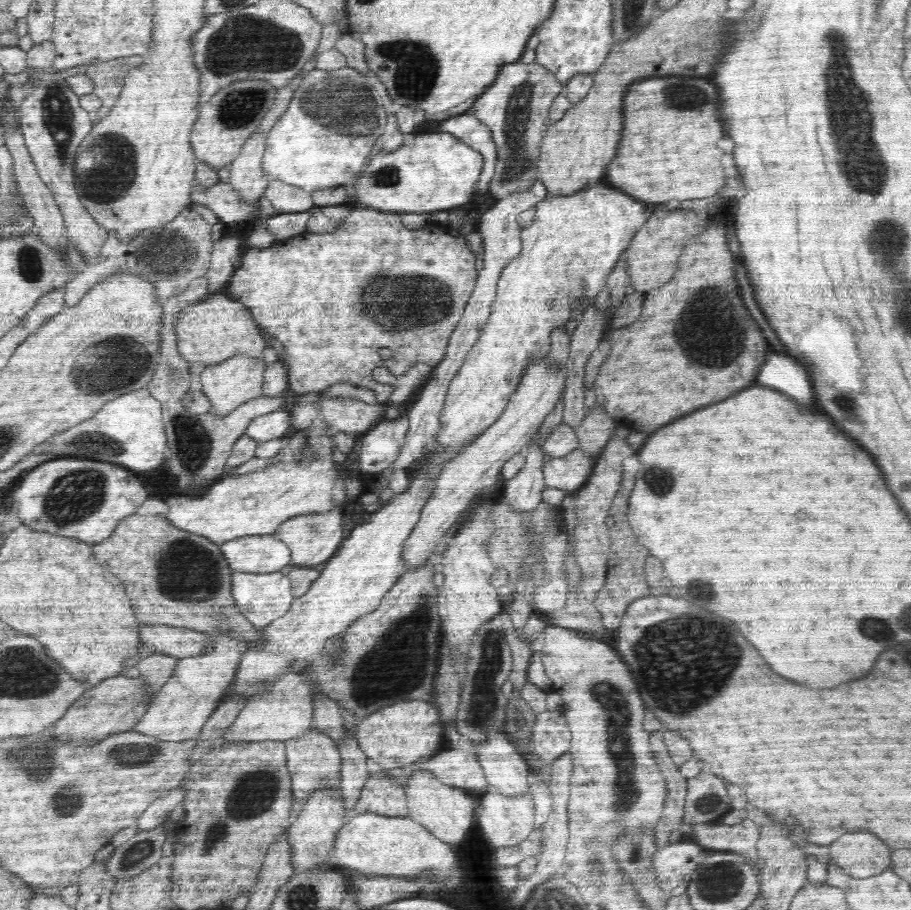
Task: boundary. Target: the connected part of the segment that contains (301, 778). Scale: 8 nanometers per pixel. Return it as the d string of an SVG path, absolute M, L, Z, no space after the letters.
M312 728L306 734L284 741L286 747L287 767L291 774L291 793L301 805L312 796L314 790L324 788L341 788L340 764L342 759L337 744L322 731Z

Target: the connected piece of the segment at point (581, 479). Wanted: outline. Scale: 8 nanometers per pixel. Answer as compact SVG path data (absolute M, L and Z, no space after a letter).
M578 448L567 456L545 462L544 482L547 488L559 488L574 493L587 482L593 468L594 458L586 457L586 453Z

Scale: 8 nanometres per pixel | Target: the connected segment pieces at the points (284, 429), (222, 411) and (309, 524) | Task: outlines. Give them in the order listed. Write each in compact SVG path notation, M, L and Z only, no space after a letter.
M281 409L258 416L246 428L246 435L257 443L266 442L275 438L288 437L290 427L292 427L291 414Z
M236 355L219 362L208 365L201 372L202 392L210 400L211 412L208 414L226 416L232 413L244 402L250 402L263 394L263 374L267 367L263 357L250 357L248 355Z
M336 507L325 513L301 514L288 518L284 524L278 526L275 536L291 550L291 564L298 567L311 567L314 564L326 562L337 551L344 541L342 527L343 507Z

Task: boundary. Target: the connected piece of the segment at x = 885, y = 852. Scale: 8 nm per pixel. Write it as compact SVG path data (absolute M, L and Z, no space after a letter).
M870 832L844 834L827 847L832 864L852 878L872 878L892 867L892 849Z

